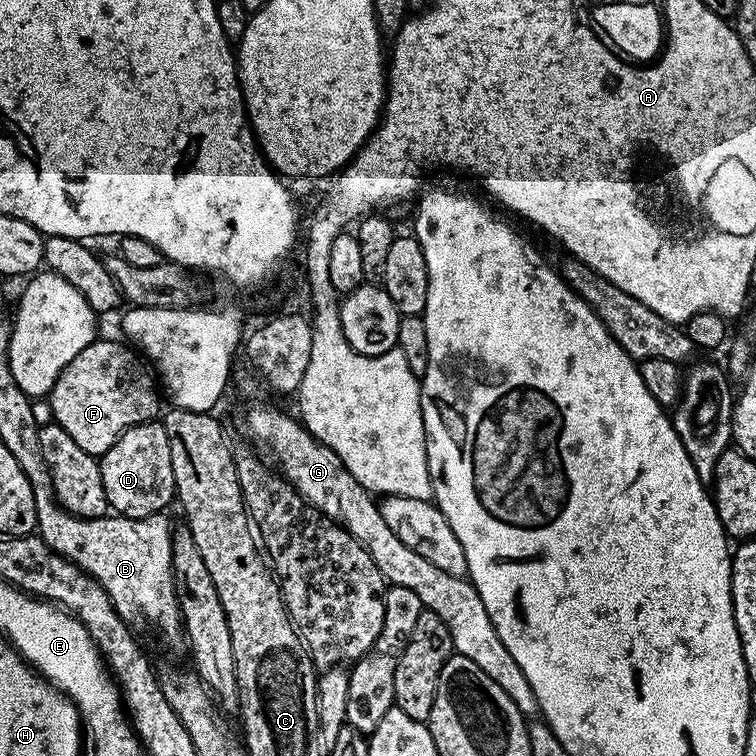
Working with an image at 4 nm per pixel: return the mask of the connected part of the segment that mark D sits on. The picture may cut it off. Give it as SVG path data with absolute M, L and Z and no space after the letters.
M148 420L144 424L127 428L118 438L118 442L114 442L114 446L110 446L110 450L106 450L106 454L99 457L99 461L102 470L102 486L106 486L108 506L113 513L126 516L130 520L141 520L153 516L156 512L164 512L171 500L173 503L176 496L174 466L170 462L170 438L166 438L163 423Z

